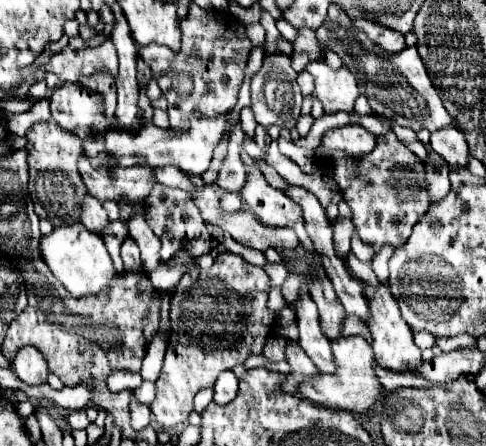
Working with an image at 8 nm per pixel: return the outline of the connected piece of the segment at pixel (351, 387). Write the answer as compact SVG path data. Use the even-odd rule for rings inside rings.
M341 336L333 340L331 348L333 348L333 358L335 358L335 372L319 374L315 378L305 378L299 384L299 394L317 406L365 414L365 410L369 410L369 398L383 398L383 386L379 384L371 368L371 362L373 362L371 344L361 336L349 336L349 338Z

